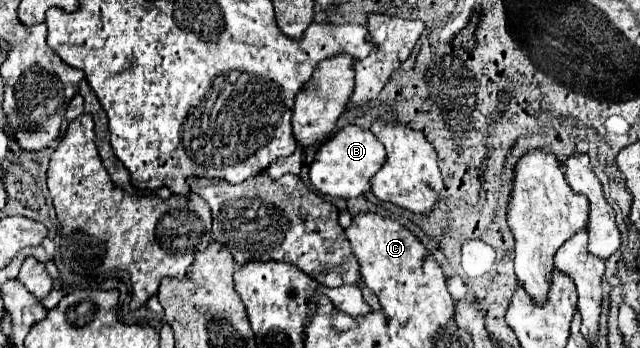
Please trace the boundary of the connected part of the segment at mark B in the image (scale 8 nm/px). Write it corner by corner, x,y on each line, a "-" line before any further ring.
348,124
318,146
314,160
310,164
310,182
316,190
330,194
334,198
356,198
370,190
370,180
382,168
384,160
386,150
378,142
378,138
366,128

